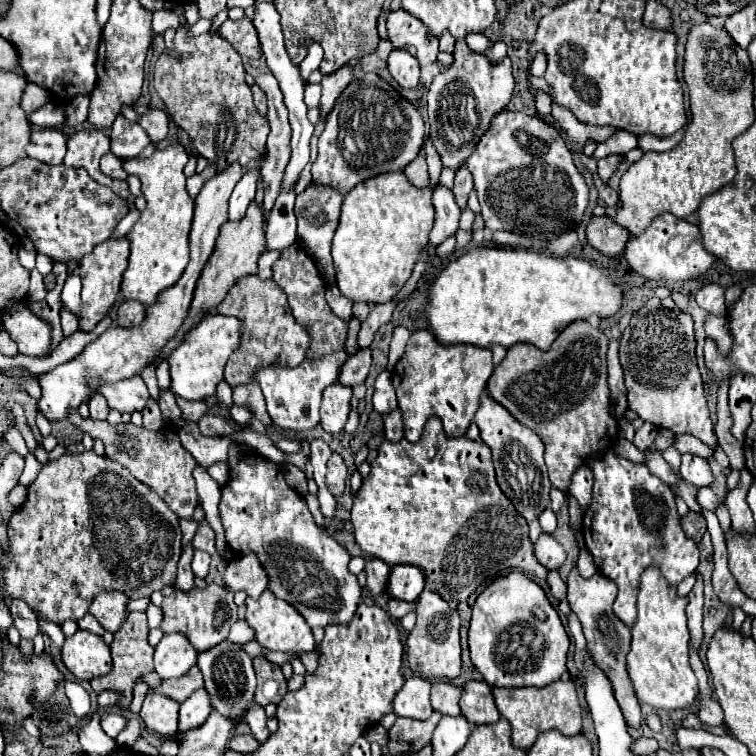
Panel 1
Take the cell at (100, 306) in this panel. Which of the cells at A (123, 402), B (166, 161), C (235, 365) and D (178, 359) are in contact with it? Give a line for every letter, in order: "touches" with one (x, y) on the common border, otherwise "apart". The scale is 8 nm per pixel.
A: apart
B: touches (127, 263)
C: apart
D: apart

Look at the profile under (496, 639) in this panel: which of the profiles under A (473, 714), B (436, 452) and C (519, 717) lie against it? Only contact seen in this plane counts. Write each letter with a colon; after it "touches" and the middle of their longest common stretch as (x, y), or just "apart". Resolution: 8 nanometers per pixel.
A: touches (487, 683)
B: touches (519, 571)
C: touches (529, 686)

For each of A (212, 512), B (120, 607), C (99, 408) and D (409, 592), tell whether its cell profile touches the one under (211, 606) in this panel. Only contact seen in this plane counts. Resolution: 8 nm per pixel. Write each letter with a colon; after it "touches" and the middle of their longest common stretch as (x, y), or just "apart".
A: apart
B: apart
C: apart
D: apart

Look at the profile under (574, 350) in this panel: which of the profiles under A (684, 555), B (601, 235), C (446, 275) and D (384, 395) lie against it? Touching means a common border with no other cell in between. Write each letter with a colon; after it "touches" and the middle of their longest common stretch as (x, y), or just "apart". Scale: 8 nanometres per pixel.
A: touches (598, 453)
B: apart
C: touches (553, 340)
D: apart

